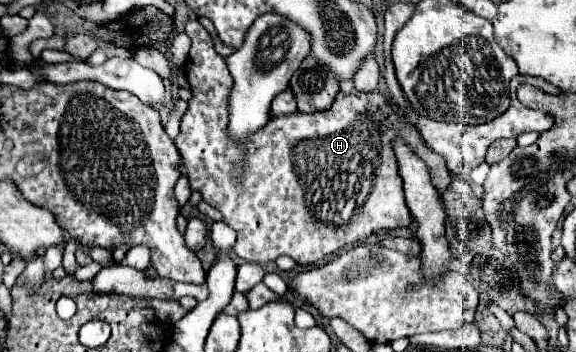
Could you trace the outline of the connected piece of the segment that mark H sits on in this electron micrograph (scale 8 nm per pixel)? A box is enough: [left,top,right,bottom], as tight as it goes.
[175,19,451,265]

